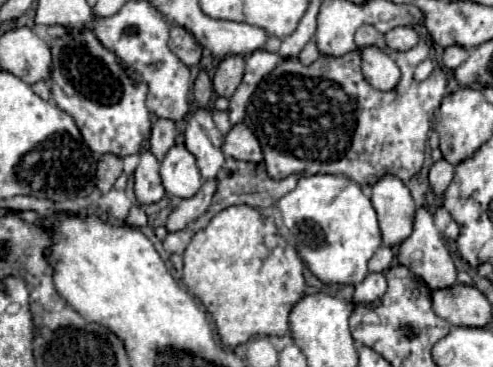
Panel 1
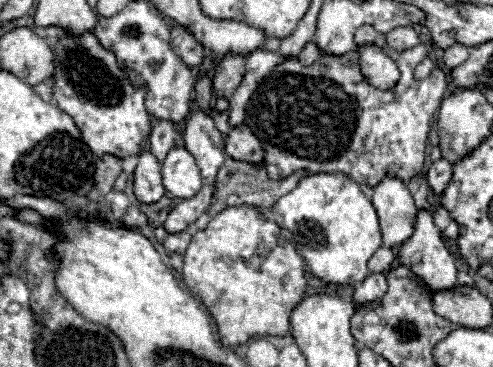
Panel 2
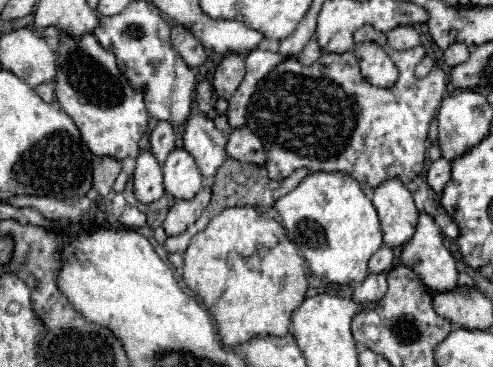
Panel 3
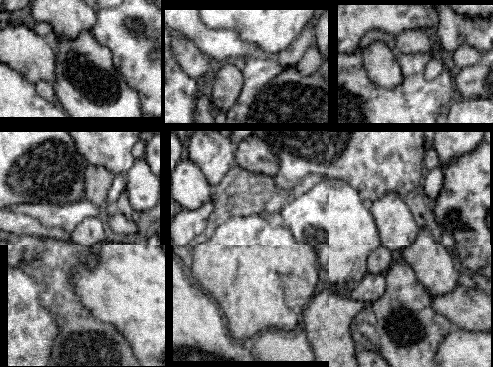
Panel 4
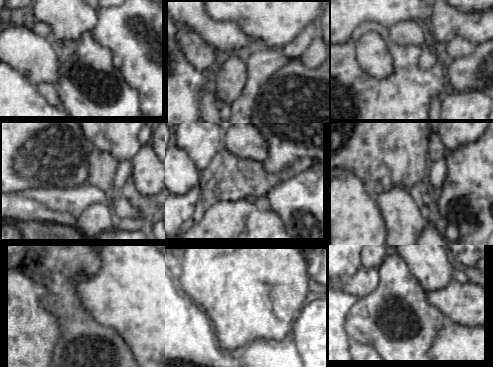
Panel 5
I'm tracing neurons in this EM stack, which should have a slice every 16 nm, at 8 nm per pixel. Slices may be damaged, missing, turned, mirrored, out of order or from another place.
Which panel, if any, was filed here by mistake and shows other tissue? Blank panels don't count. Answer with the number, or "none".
none

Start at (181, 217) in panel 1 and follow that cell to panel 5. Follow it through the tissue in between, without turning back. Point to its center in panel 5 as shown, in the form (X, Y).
(175, 210)

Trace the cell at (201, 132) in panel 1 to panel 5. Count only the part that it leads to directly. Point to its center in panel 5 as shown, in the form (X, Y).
(199, 137)

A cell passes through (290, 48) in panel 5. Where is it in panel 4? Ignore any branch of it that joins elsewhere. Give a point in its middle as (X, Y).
(288, 59)

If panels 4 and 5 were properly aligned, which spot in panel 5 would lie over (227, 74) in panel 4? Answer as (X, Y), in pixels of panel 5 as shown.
(231, 66)

